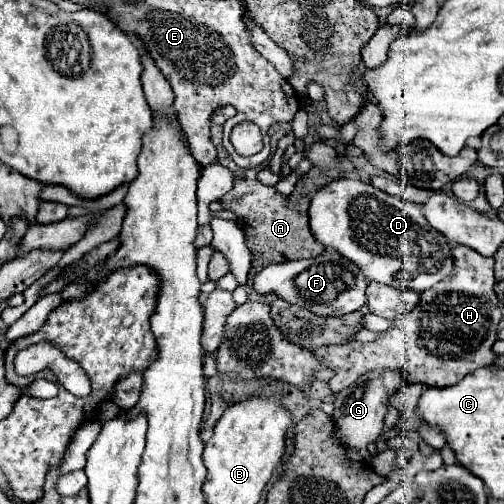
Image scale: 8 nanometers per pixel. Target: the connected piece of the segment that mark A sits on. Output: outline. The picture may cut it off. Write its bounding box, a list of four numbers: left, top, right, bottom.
[211,106,325,276]

